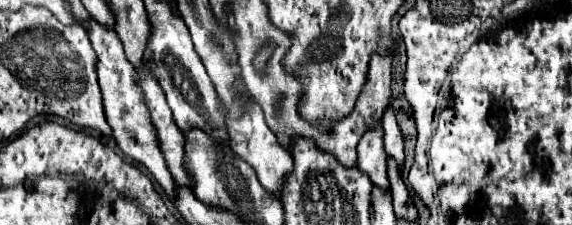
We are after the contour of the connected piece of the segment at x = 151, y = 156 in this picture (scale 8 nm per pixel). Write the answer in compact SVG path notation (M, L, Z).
M74 17L74 23L82 25L86 23L86 31L92 41L92 49L96 51L98 63L96 63L96 73L98 73L98 83L102 91L102 101L104 101L104 113L108 119L108 125L112 127L112 135L122 149L122 153L134 161L140 161L146 165L146 169L154 175L154 179L162 185L162 189L168 193L170 199L174 199L174 179L170 171L166 169L166 163L162 159L162 153L158 149L158 141L154 139L154 127L150 127L150 115L146 115L146 105L142 103L142 91L136 85L136 71L132 63L126 59L122 41L118 39L116 31L98 23L94 17L88 17L86 21L80 21Z

